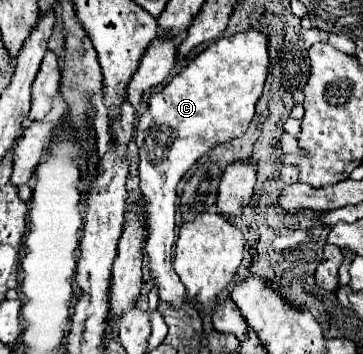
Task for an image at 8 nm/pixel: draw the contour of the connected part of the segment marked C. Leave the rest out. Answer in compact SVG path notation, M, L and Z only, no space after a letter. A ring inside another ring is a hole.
M255 29L235 33L231 37L217 39L207 49L203 49L195 59L187 63L187 67L177 73L161 91L149 97L147 111L139 117L135 143L139 147L139 177L141 177L141 191L145 197L145 215L147 215L147 257L151 263L151 275L155 277L155 285L159 287L159 299L169 303L183 303L185 301L185 285L181 283L179 275L173 271L171 263L171 247L175 241L175 187L185 175L185 171L207 151L211 151L217 143L225 143L233 137L239 137L247 131L253 115L255 103L261 97L263 83L269 71L269 53L267 53L267 37Z

